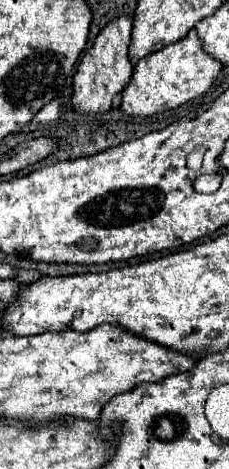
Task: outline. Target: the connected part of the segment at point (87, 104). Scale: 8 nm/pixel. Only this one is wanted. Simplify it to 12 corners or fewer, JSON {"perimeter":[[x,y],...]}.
{"perimeter":[[132,17],[100,31],[72,79],[72,109],[106,113],[128,85]]}

